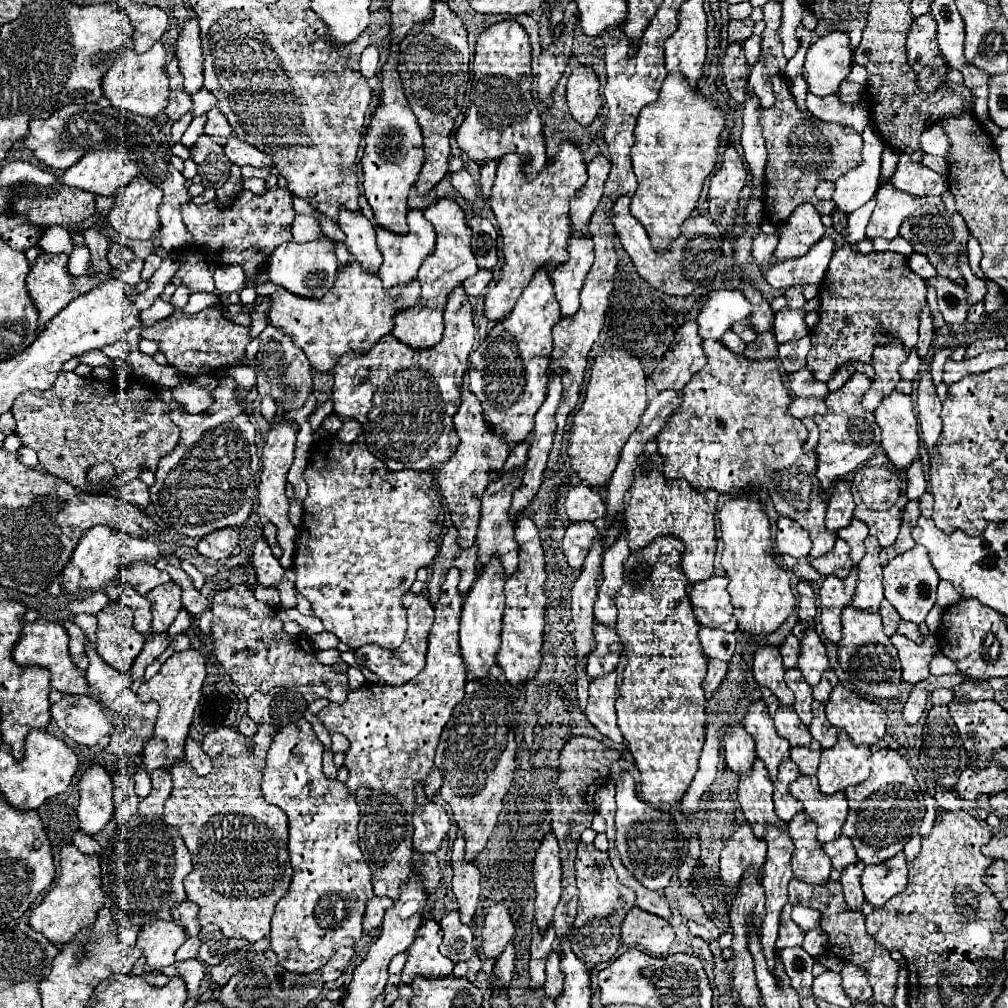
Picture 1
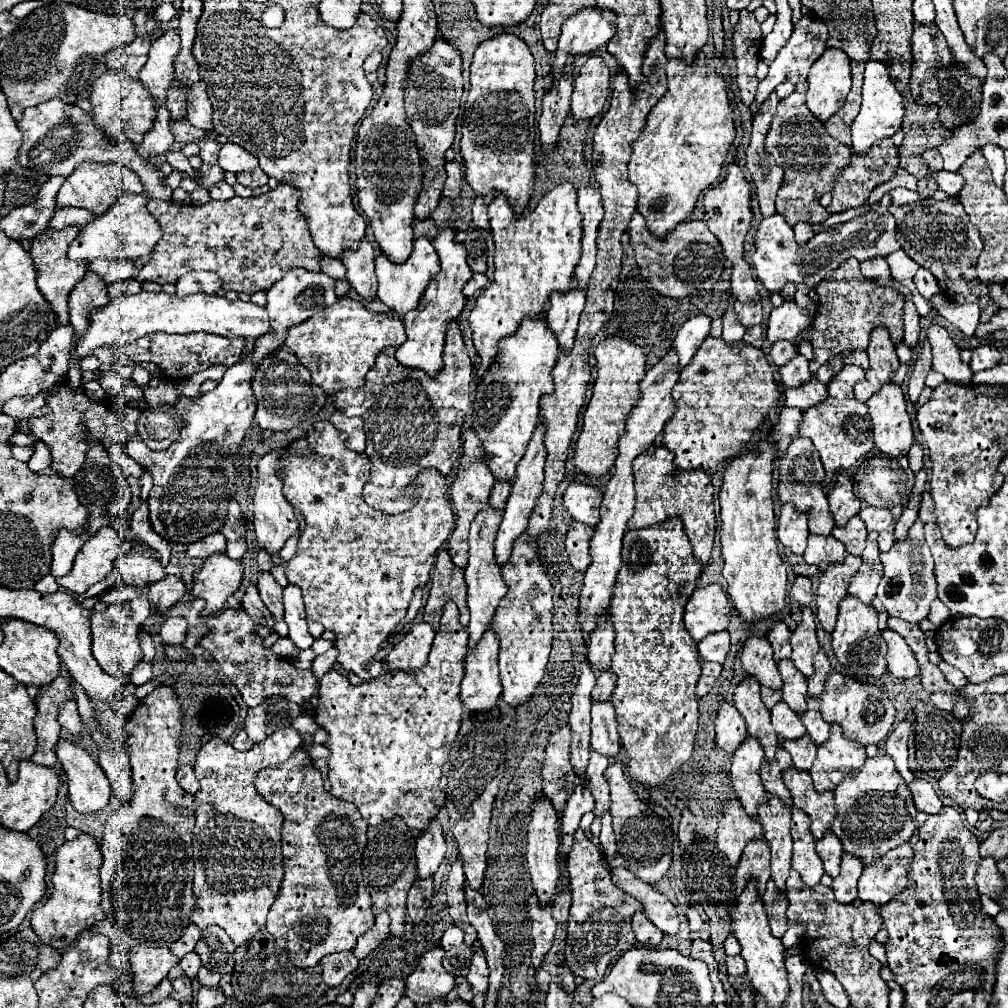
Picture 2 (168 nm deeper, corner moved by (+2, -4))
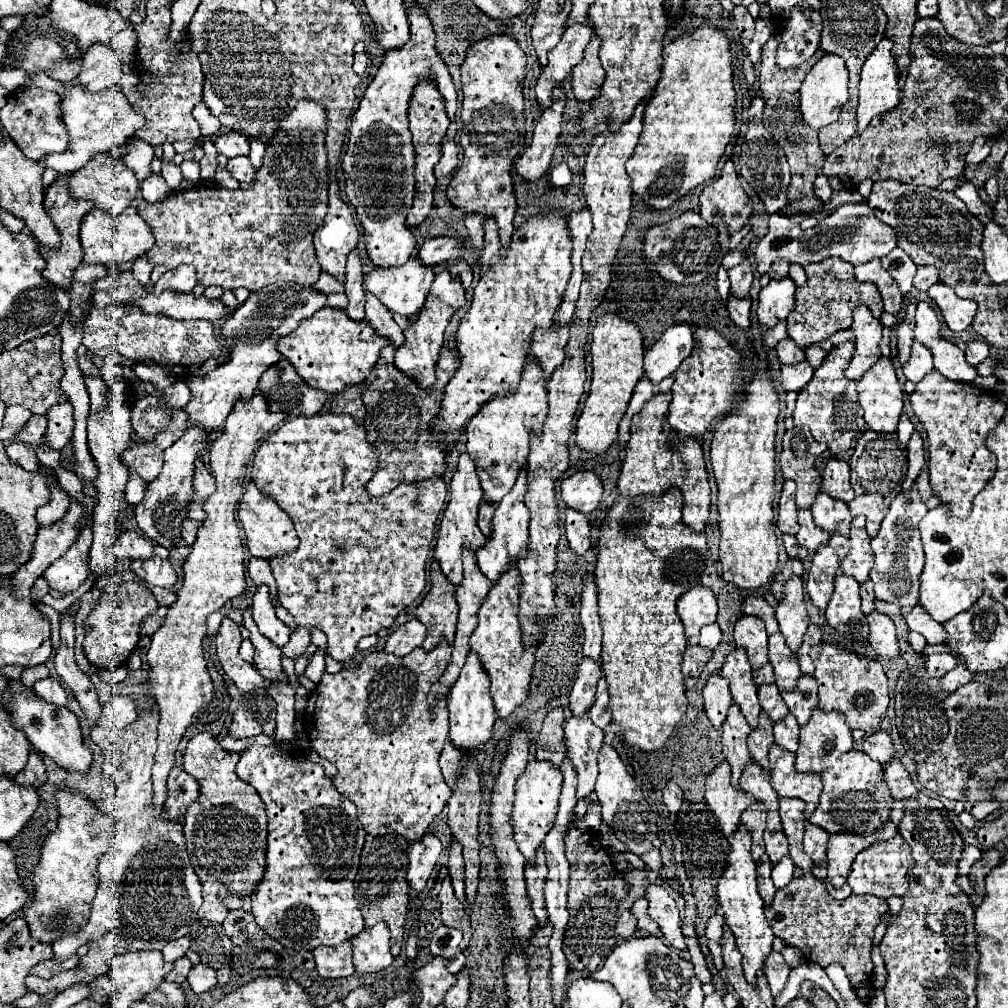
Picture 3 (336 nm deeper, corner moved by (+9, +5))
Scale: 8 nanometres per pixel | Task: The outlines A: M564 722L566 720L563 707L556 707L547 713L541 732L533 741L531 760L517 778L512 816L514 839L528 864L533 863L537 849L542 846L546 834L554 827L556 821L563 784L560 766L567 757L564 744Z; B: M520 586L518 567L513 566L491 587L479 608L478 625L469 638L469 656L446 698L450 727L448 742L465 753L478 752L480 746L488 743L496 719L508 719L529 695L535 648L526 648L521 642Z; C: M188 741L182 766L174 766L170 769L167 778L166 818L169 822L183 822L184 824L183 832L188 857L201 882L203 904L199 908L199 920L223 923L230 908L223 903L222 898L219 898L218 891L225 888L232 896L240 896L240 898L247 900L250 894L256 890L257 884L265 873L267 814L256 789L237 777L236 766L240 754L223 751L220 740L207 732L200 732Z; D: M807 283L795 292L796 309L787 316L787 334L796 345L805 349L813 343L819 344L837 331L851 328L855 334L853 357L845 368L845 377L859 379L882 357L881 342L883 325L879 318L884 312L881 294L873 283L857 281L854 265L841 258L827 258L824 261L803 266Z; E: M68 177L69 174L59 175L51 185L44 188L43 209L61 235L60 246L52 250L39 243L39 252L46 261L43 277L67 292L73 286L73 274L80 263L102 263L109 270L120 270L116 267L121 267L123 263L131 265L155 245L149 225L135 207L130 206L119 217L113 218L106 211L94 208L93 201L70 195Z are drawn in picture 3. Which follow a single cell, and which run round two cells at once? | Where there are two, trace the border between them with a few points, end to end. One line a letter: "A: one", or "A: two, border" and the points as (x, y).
A: two, border (532, 757), (540, 760), (546, 759), (559, 766)
B: two, border (469, 652), (473, 652), (477, 656), (480, 666), (488, 677), (488, 688), (498, 717)
C: two, border (182, 765), (182, 768), (198, 784), (198, 796), (186, 810), (183, 821)
D: two, border (878, 318), (864, 304), (859, 304), (852, 311), (850, 327)
E: two, border (94, 208), (80, 221), (79, 240), (82, 249), (82, 261)

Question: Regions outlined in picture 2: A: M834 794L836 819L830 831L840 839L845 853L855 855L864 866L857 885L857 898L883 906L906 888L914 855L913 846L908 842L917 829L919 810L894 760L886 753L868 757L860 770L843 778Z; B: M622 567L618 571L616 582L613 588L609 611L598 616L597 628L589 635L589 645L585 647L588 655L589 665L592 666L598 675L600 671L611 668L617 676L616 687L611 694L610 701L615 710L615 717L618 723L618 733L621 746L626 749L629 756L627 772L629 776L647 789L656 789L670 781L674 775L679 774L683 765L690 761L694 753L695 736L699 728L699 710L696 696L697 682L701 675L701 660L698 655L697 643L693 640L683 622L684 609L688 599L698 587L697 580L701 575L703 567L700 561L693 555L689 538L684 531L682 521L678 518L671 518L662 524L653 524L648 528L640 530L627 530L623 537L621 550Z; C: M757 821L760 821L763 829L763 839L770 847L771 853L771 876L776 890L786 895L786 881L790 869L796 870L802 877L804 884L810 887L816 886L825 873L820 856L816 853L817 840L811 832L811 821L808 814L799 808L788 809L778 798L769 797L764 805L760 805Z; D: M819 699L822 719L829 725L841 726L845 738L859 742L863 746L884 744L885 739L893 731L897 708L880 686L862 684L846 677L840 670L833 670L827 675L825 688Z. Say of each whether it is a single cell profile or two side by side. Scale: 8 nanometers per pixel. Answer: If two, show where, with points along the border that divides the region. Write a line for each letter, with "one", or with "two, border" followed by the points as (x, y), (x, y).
A: two, border (907, 843), (905, 842), (893, 847), (874, 863), (864, 867)
B: two, border (608, 612), (615, 633), (610, 667)
C: two, border (791, 809), (791, 839), (791, 868)
D: one

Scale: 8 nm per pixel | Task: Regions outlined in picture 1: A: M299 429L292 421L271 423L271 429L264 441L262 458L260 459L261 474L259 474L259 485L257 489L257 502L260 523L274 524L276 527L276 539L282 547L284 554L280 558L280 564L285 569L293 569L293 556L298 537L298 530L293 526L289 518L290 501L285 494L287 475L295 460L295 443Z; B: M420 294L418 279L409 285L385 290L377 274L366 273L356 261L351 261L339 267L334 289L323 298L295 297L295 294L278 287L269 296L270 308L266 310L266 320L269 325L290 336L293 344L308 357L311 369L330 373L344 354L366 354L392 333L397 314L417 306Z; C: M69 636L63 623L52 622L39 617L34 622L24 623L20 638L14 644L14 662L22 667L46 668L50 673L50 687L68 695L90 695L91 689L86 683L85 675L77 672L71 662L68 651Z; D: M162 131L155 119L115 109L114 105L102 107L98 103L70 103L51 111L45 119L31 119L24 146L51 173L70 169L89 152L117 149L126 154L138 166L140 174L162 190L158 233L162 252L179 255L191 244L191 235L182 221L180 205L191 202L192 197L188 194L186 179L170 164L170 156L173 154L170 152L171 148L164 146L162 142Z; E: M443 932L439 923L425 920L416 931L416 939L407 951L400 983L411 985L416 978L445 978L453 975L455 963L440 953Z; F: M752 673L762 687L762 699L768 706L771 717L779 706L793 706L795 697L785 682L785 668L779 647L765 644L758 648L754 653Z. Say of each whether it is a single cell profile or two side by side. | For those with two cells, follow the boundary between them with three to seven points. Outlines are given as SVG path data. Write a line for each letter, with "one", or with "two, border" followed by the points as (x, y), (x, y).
A: one
B: one
C: one
D: one
E: one
F: two, border (762, 688), (766, 687), (781, 705)

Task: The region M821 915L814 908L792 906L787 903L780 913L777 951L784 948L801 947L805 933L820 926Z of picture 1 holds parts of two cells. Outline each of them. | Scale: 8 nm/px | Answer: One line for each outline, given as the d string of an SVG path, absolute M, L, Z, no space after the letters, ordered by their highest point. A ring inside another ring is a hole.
M787 903L780 913L779 932L776 940L777 951L784 948L801 947L805 932L791 918L792 905Z
M793 906L791 911L791 918L802 932L807 933L809 930L814 930L820 926L821 915L818 910L814 908L807 908L805 906Z

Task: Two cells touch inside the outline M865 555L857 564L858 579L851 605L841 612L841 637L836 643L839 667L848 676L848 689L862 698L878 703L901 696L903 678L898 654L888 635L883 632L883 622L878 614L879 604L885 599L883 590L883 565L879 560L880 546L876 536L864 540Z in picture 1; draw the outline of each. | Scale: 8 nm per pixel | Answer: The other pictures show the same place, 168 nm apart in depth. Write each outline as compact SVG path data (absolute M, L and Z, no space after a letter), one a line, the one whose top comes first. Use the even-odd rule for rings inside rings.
M868 535L864 540L865 555L857 564L858 579L851 605L857 610L878 613L879 604L885 599L883 590L883 565L879 560L880 546L876 536Z
M848 605L841 612L841 637L836 643L839 667L848 676L848 689L862 698L878 703L901 696L903 678L898 654L888 635L883 632L883 622L878 613L857 610Z

